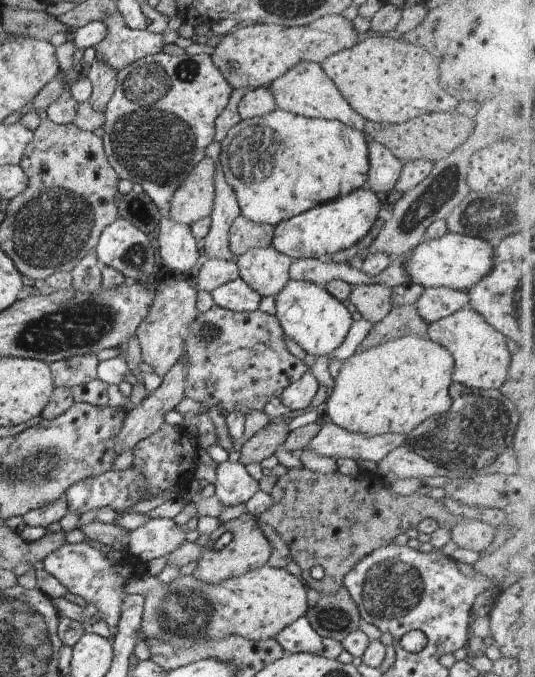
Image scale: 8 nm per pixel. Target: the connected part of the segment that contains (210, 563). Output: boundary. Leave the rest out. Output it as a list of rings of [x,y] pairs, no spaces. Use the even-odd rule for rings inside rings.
[[[247,512],[238,516],[235,520],[230,520],[226,523],[221,523],[219,528],[216,528],[209,535],[208,542],[202,549],[202,553],[198,558],[198,567],[191,576],[202,583],[214,585],[224,580],[229,580],[233,577],[238,577],[248,573],[250,570],[264,567],[270,558],[272,548],[268,540],[265,538],[262,530],[259,528],[255,518]],[[230,532],[232,540],[223,550],[215,552],[212,550],[212,545],[222,536]]]

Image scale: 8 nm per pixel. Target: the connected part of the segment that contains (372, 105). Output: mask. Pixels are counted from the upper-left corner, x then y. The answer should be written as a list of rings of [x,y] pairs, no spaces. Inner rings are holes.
[[[369,33],[352,47],[326,58],[320,66],[327,77],[335,83],[350,107],[366,121],[372,123],[385,123],[394,127],[410,119],[428,115],[434,110],[454,110],[458,106],[458,100],[440,87],[439,67],[436,60],[422,47],[415,46],[414,43],[403,42],[402,39],[394,40],[388,35]]]

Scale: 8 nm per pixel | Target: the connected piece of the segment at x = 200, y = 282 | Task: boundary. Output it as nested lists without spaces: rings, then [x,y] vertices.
[[[210,259],[198,272],[196,288],[198,291],[212,290],[239,278],[236,260]]]

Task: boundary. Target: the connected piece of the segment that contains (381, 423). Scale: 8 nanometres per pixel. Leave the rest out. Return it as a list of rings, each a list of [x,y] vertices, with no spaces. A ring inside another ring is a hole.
[[[409,333],[407,336],[400,336],[400,338],[394,338],[394,340],[388,340],[388,342],[384,342],[384,344],[374,346],[374,348],[368,348],[367,350],[361,349],[360,354],[355,353],[351,358],[344,361],[342,368],[340,368],[340,374],[335,378],[334,385],[329,390],[328,398],[325,402],[328,421],[346,431],[359,433],[368,437],[384,435],[387,433],[406,436],[412,430],[415,430],[420,424],[424,423],[430,416],[440,415],[451,410],[452,400],[450,389],[453,384],[452,376],[454,366],[454,360],[444,346],[433,342],[431,339],[426,340],[426,338],[421,338],[412,333]]]

